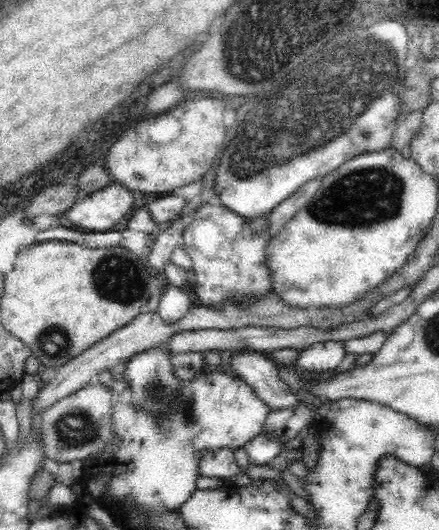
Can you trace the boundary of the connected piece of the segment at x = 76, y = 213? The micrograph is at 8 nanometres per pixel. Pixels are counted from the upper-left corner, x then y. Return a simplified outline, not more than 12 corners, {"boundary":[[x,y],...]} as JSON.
{"boundary":[[117,182],[81,197],[66,215],[76,230],[120,228],[132,191]]}

